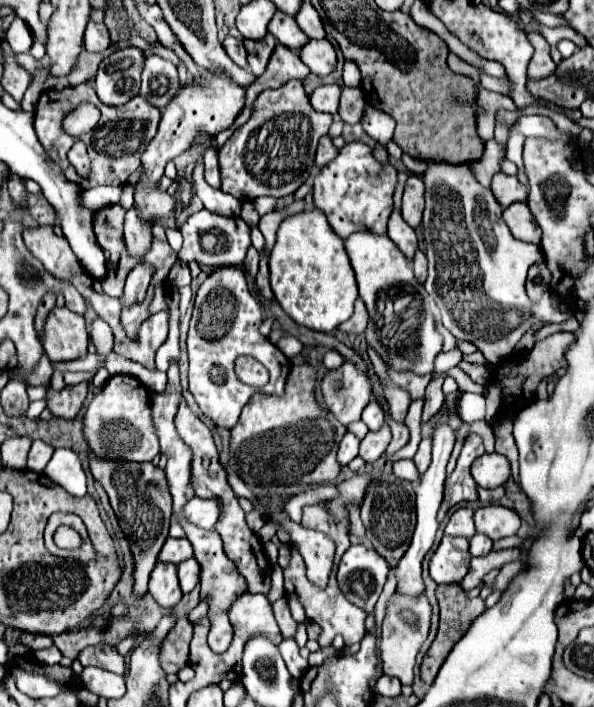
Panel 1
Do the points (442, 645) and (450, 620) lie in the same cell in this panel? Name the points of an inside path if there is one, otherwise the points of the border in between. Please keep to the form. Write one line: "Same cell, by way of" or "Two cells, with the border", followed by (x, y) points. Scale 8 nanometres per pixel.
Same cell, by way of (451, 633)

